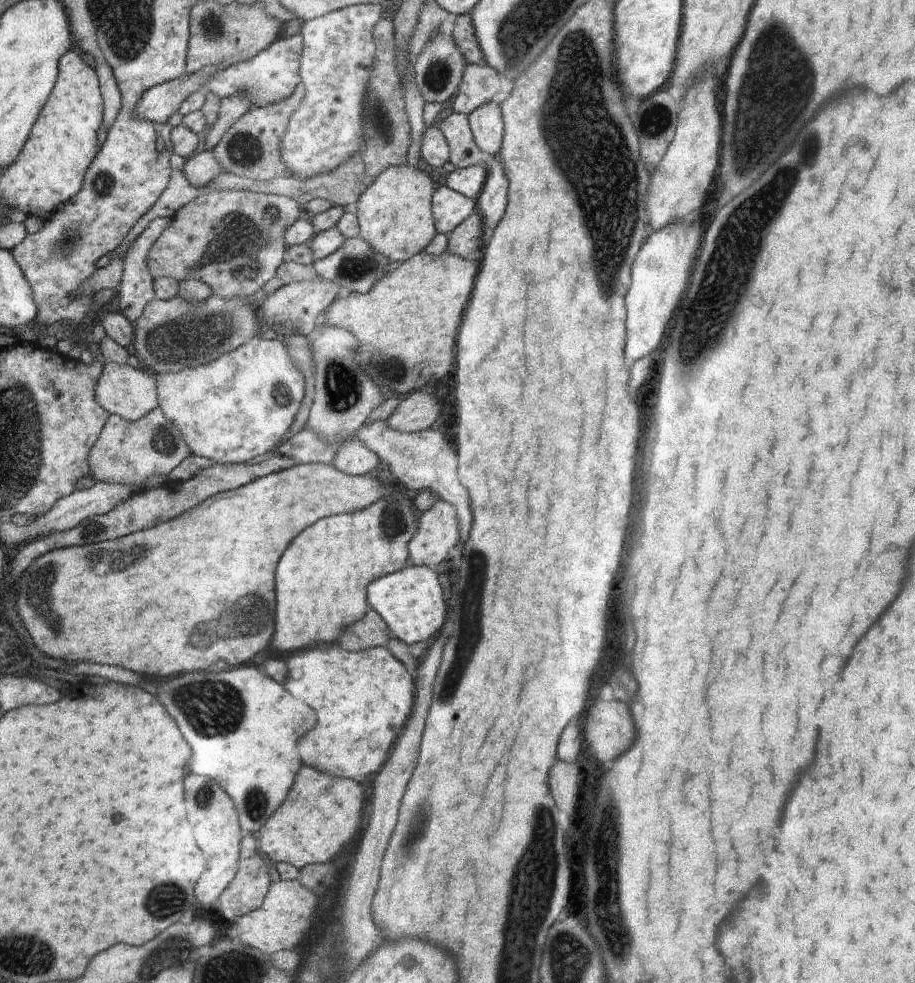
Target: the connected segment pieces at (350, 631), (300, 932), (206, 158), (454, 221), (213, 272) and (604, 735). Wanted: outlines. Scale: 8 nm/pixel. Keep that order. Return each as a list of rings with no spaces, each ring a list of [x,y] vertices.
[[[370,608],[365,618],[342,628],[338,644],[350,651],[365,651],[374,647],[387,647],[392,640],[392,632],[385,619]]]
[[[281,880],[271,884],[260,908],[242,915],[234,926],[233,935],[245,945],[271,955],[280,950],[294,950],[304,934],[312,928],[312,916],[318,910],[318,898],[300,881]]]
[[[199,149],[186,159],[183,173],[190,185],[203,187],[214,177],[224,173],[223,170],[211,151]]]
[[[444,185],[434,192],[432,209],[437,232],[448,234],[476,210],[476,201]]]
[[[212,190],[173,213],[161,235],[150,246],[146,264],[153,279],[172,277],[178,282],[197,280],[207,284],[223,299],[250,299],[272,277],[286,257],[285,232],[301,218],[302,207],[287,196],[268,195],[247,190]]]
[[[596,699],[586,716],[583,738],[586,740],[586,744],[590,744],[594,756],[602,762],[605,768],[612,767],[613,760],[617,759],[617,756],[620,756],[634,740],[634,722],[630,720],[628,706],[624,702],[616,702],[614,699]]]

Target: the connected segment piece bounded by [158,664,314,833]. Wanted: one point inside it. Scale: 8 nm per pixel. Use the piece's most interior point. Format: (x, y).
(244, 727)

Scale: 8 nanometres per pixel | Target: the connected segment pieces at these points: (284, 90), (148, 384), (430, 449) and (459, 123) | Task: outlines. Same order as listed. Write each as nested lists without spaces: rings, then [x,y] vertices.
[[[299,33],[287,39],[278,39],[268,48],[257,52],[252,58],[232,63],[218,70],[203,87],[205,92],[212,91],[221,99],[226,97],[250,96],[252,107],[267,107],[293,95],[296,86],[302,82],[299,73],[300,59],[303,55],[303,38]]]
[[[106,363],[97,380],[96,399],[110,415],[125,417],[127,421],[135,421],[148,414],[157,406],[157,383],[154,375],[147,370],[137,370],[128,364]]]
[[[383,420],[375,422],[365,421],[354,431],[350,438],[359,441],[368,450],[379,456],[379,460],[389,465],[390,471],[395,478],[413,494],[420,491],[431,491],[437,498],[453,504],[458,512],[458,520],[461,524],[461,543],[456,549],[456,556],[452,558],[453,568],[458,570],[460,558],[462,558],[462,548],[467,541],[469,530],[472,526],[472,501],[468,496],[468,490],[458,482],[456,476],[456,452],[454,448],[446,442],[446,438],[433,428],[424,432],[400,432],[385,425]]]
[[[453,111],[441,122],[441,131],[449,143],[449,161],[456,169],[480,164],[482,150],[474,140],[468,117]]]

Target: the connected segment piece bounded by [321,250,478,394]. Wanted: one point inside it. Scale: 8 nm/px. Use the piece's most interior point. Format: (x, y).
(391, 318)

